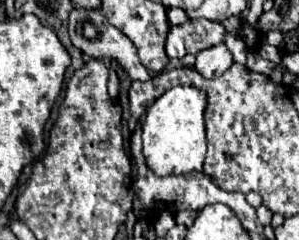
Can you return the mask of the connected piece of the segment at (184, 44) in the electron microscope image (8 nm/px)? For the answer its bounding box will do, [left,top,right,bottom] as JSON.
[167,19,227,57]

